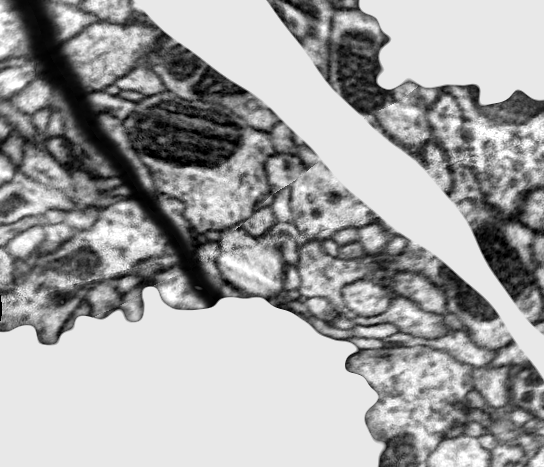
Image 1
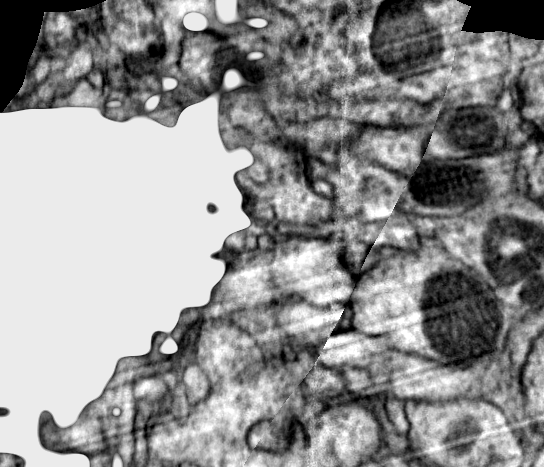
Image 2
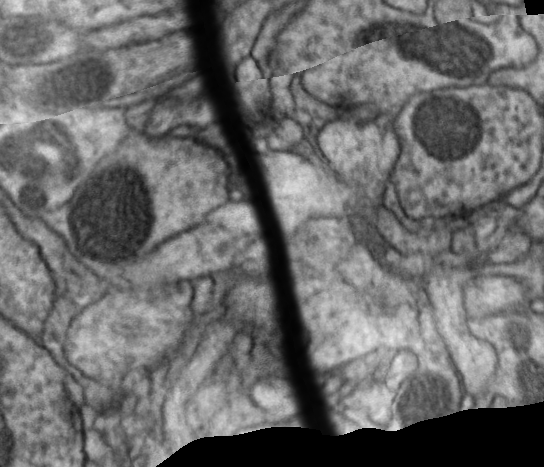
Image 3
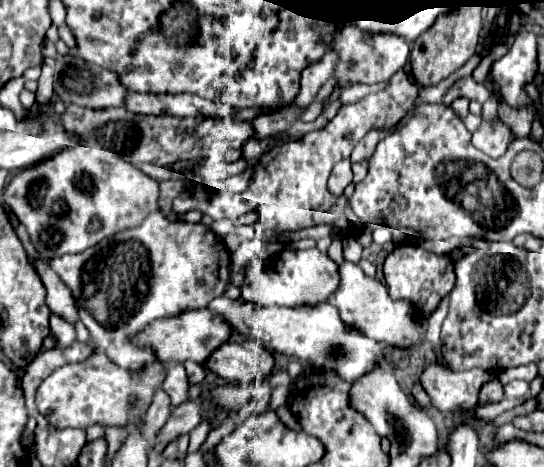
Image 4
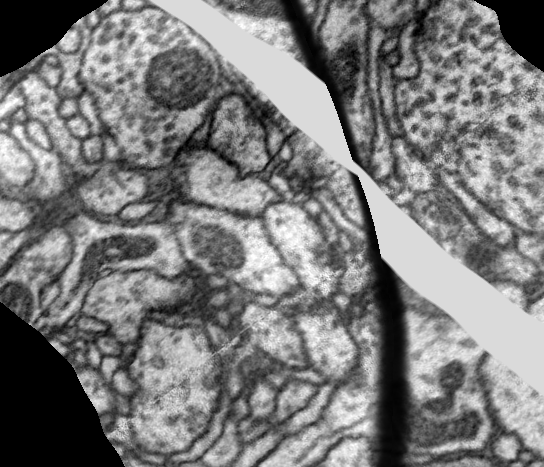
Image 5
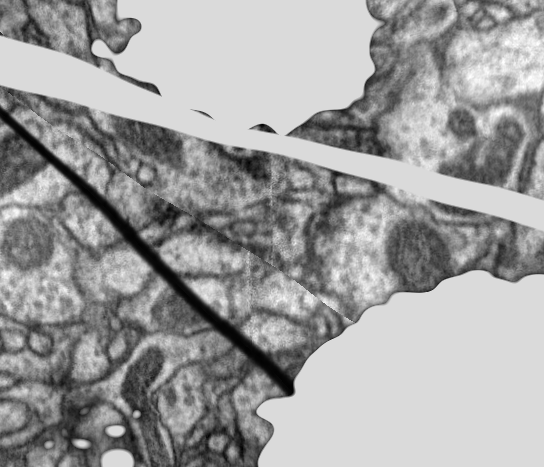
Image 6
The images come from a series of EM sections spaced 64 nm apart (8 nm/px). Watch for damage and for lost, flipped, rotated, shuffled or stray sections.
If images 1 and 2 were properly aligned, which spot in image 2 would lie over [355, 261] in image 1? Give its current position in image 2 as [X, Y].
[302, 168]

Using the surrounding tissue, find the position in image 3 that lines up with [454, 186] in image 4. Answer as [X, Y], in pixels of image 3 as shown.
[412, 43]

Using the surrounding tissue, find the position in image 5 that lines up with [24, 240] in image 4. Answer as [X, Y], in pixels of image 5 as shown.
[432, 458]

